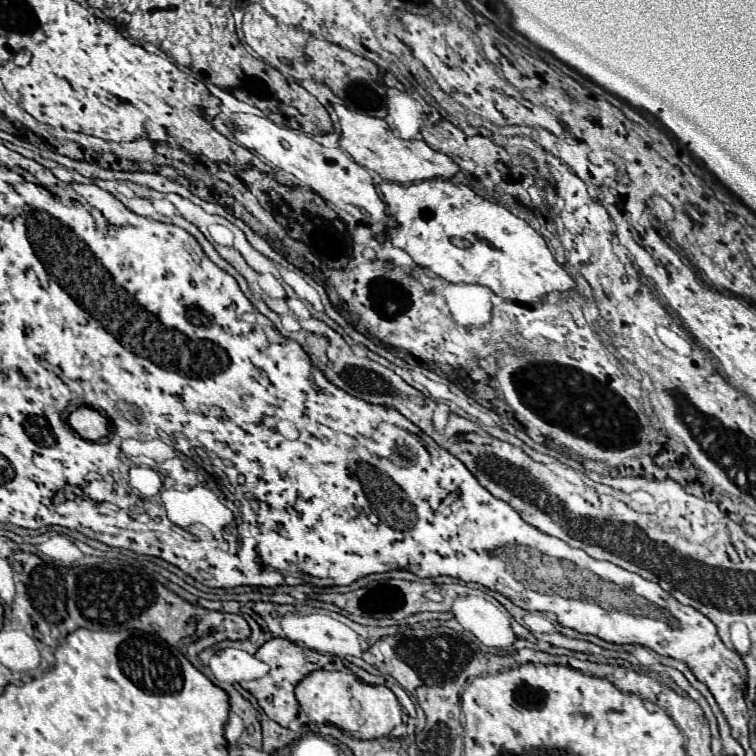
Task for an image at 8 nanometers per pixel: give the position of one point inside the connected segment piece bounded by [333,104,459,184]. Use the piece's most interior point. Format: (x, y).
(369, 140)

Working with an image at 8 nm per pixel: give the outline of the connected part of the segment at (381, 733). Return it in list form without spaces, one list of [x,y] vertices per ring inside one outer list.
[[[311,672],[305,676],[305,680],[301,680],[301,684],[297,684],[295,696],[311,722],[333,724],[359,740],[385,738],[395,726],[403,722],[403,712],[397,696],[385,686],[365,684],[353,672]]]

